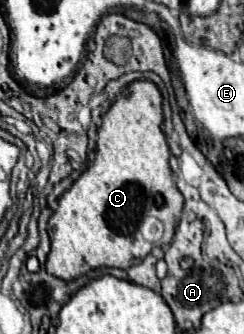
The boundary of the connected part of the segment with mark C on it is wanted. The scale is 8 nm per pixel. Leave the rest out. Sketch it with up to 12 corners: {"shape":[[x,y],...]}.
{"shape":[[136,80],[48,222],[46,272],[130,268],[184,196],[162,94]]}

